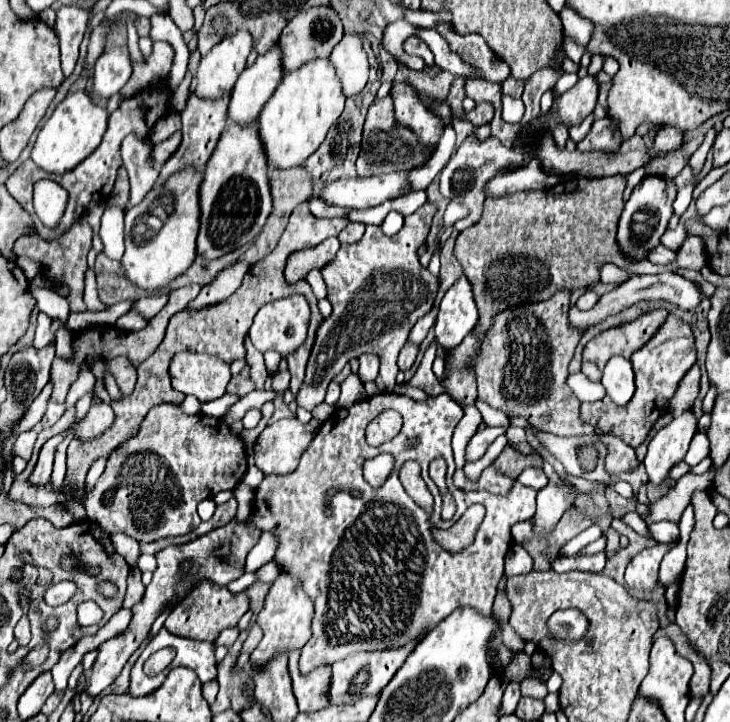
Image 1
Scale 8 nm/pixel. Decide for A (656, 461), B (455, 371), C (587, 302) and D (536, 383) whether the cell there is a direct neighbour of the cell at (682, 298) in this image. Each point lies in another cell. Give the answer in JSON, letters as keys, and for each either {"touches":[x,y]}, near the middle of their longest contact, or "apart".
{"A":"apart","B":{"touches":[653,274]},"C":{"touches":[587,309]},"D":{"touches":[570,322]}}

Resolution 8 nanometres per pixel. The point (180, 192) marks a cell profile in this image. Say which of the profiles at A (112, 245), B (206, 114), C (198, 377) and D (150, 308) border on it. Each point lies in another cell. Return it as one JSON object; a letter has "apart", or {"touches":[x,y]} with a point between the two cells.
{"A":{"touches":[123,237]},"B":{"touches":[178,172]},"C":"apart","D":{"touches":[157,291]}}

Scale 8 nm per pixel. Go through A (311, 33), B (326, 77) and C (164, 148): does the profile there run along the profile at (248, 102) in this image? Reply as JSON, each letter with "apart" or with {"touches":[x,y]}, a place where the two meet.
{"A":{"touches":[281,57]},"B":{"touches":[270,96]},"C":"apart"}

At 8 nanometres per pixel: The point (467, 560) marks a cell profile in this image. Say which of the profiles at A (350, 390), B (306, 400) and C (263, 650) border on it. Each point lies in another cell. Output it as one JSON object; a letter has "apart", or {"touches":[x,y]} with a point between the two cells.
{"A":{"touches":[353,403]},"B":{"touches":[387,392]},"C":{"touches":[310,599]}}

